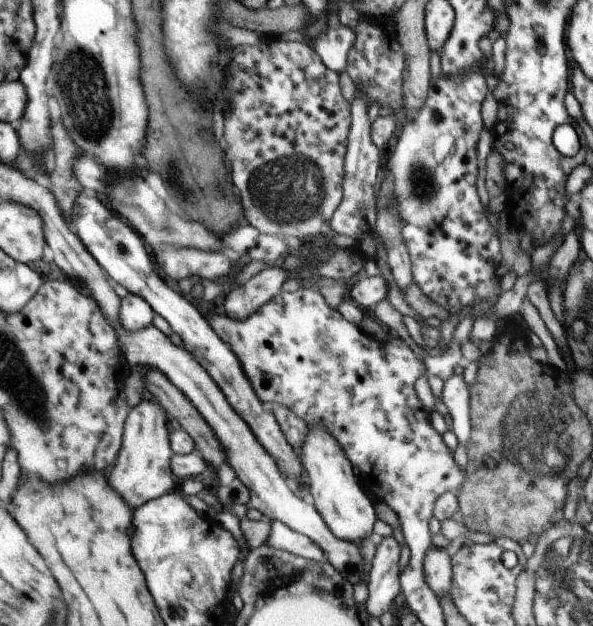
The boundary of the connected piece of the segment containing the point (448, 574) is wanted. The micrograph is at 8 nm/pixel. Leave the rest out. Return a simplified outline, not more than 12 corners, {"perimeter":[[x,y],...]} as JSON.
{"perimeter":[[431,545],[422,561],[427,585],[450,594],[453,566],[445,549]]}

